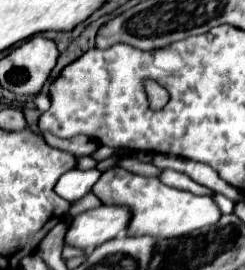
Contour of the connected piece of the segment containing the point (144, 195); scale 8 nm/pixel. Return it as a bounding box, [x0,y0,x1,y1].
[94,168,220,238]

